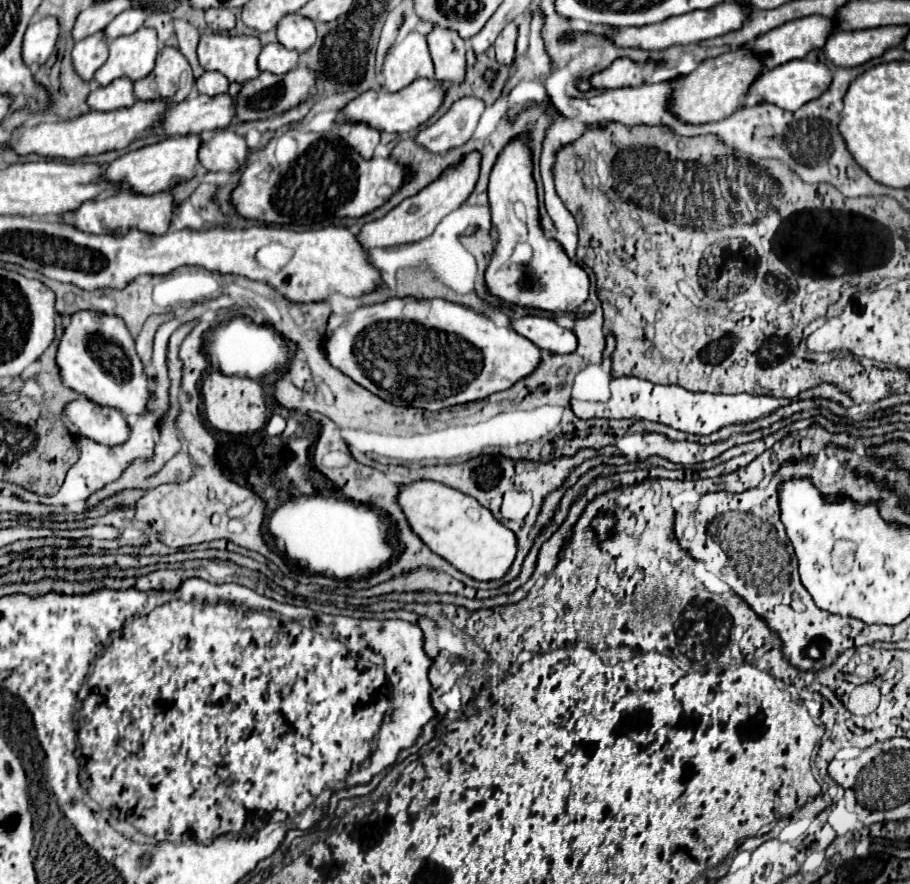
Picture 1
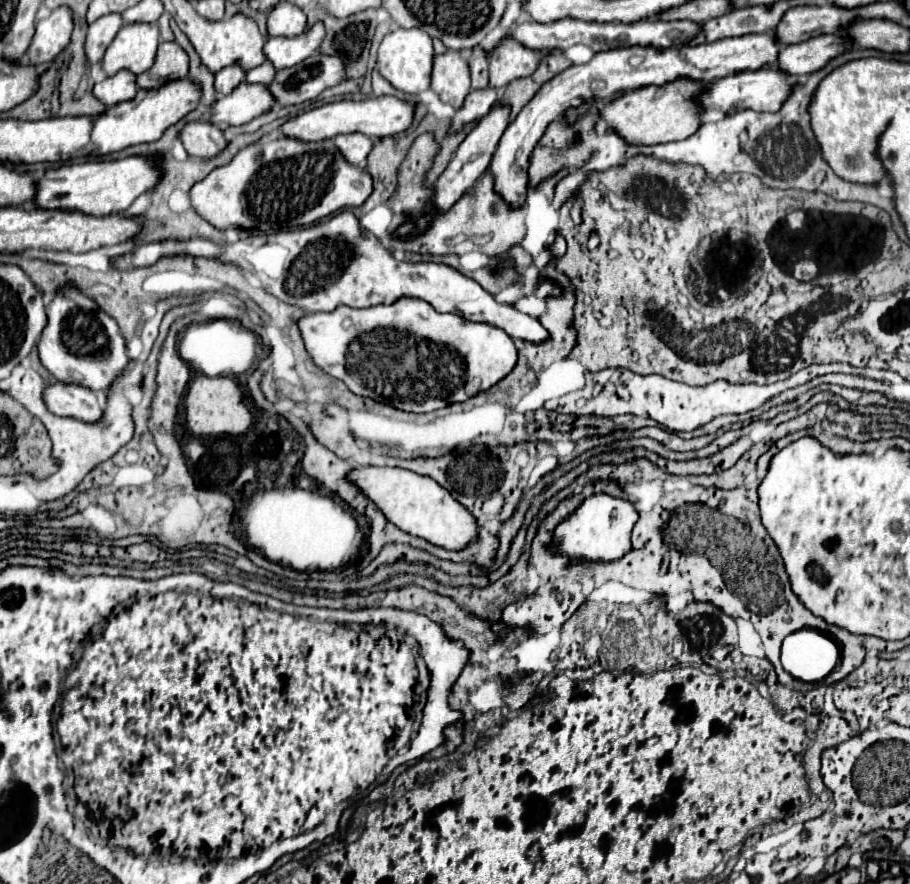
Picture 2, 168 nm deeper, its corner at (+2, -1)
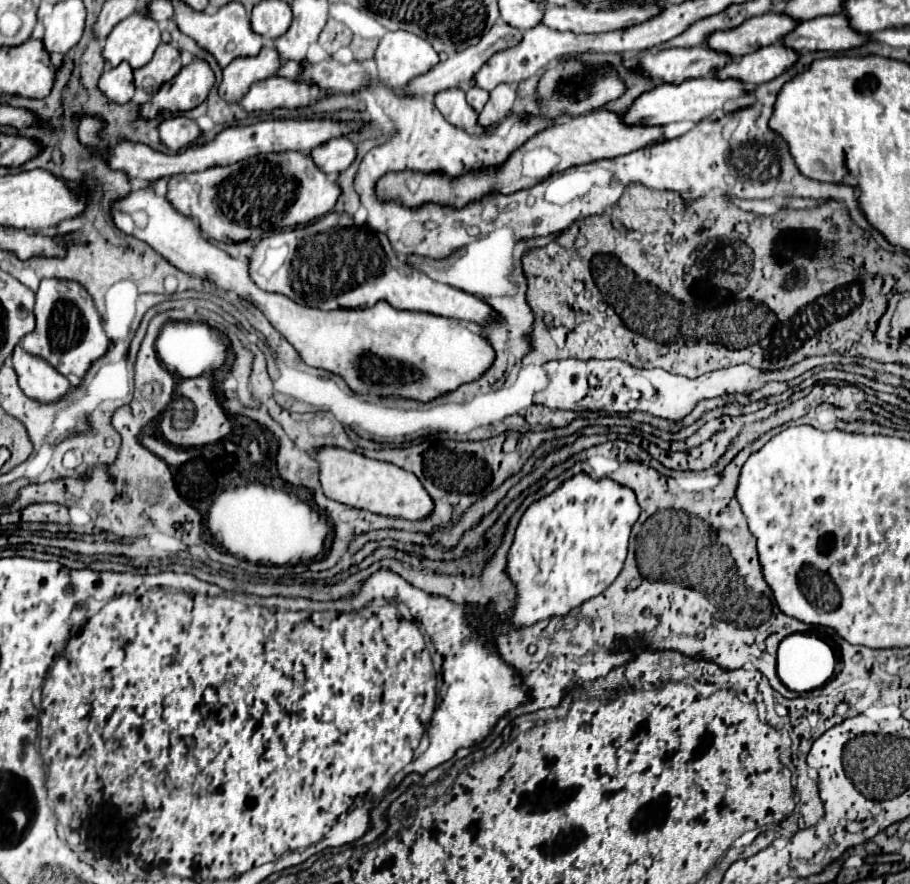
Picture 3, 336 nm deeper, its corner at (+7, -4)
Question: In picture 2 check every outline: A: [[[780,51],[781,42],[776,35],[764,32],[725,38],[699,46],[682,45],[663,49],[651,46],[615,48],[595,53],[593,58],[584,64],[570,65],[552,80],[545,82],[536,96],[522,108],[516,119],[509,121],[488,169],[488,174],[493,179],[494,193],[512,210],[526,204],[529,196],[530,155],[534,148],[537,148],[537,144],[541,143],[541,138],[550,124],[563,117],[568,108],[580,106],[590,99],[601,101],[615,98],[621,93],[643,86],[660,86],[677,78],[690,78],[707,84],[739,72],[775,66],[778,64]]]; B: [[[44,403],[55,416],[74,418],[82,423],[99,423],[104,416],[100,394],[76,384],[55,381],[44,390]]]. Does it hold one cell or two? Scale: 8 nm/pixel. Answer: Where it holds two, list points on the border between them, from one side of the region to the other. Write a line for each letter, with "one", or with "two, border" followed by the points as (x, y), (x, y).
A: one
B: one

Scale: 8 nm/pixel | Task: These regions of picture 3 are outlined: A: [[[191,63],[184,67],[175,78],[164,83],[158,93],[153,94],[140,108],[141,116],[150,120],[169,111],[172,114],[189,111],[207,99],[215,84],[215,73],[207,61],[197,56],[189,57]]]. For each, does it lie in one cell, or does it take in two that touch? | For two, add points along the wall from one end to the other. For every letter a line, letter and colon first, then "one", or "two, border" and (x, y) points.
A: one

